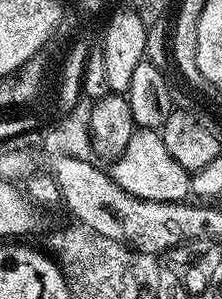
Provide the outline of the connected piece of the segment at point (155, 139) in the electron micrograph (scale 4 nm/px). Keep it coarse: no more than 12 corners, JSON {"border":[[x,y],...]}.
{"border":[[136,128],[109,165],[125,191],[179,203],[191,173],[162,132]]}

